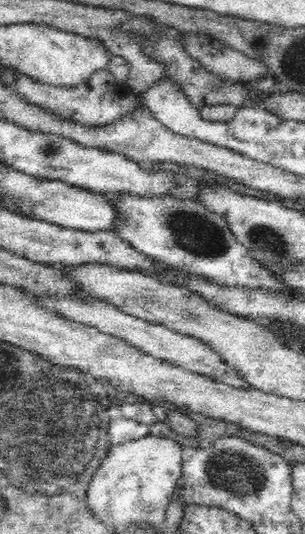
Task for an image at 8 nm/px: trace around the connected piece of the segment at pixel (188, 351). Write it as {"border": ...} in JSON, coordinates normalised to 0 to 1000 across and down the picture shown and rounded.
{"border":[[[128,556],[128,562],[164,581],[193,584],[216,597],[308,610],[348,625],[410,637],[426,646],[482,659],[502,669],[551,676],[623,697],[669,702],[708,715],[728,715],[784,728],[830,727],[780,700],[770,689],[734,678],[708,657],[669,644],[652,633],[590,627],[534,609],[511,609],[508,605],[433,594],[351,564],[308,564],[308,560],[295,564],[295,560],[249,560],[249,556]]]}

